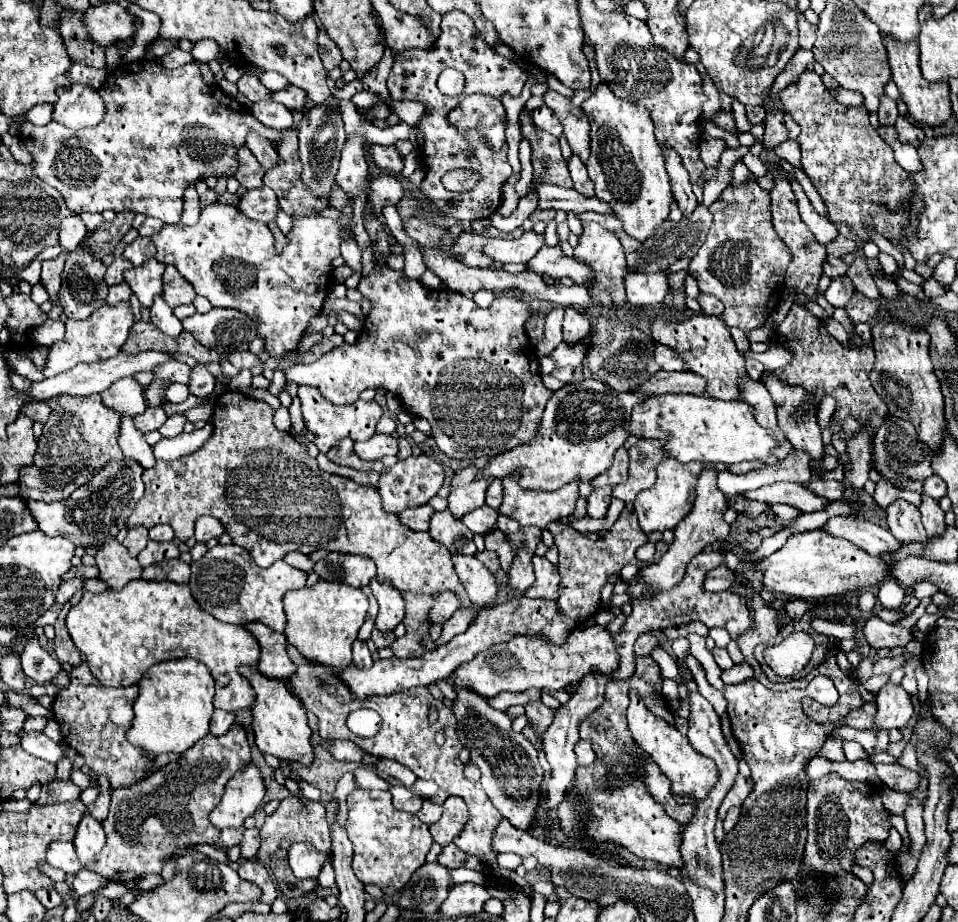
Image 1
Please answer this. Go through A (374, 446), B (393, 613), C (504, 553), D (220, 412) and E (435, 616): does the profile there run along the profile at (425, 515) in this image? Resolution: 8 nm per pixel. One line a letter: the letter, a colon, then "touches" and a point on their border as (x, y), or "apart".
A: apart
B: apart
C: apart
D: touches (408, 527)
E: apart

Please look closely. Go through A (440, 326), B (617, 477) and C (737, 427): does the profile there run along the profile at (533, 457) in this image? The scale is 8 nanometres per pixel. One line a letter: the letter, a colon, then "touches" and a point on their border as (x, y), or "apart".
A: touches (537, 431)
B: touches (610, 464)
C: touches (631, 415)

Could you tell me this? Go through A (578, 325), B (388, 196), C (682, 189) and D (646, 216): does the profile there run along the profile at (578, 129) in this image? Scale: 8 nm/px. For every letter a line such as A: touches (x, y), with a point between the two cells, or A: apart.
A: apart
B: apart
C: apart
D: touches (589, 132)

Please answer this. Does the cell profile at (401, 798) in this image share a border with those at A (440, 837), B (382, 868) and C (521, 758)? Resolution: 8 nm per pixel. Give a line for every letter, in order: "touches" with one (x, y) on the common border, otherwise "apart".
A: apart
B: touches (399, 809)
C: apart

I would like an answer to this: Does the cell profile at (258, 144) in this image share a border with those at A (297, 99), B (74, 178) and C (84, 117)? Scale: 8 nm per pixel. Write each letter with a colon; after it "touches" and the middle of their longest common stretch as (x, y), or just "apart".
A: apart
B: touches (261, 136)
C: apart

